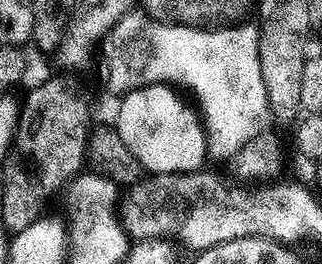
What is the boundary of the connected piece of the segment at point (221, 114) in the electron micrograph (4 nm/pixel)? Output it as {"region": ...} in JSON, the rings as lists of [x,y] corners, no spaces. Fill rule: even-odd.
{"region":[[[150,21],[147,24],[147,27],[140,28],[130,40],[121,44],[120,49],[126,55],[119,50],[108,59],[108,65],[114,69],[115,96],[121,97],[138,87],[159,85],[169,85],[174,89],[187,87],[198,102],[196,107],[200,112],[200,120],[206,134],[206,153],[211,160],[231,160],[243,145],[247,145],[248,141],[271,126],[268,95],[264,93],[264,77],[260,77],[257,26],[222,25],[217,29],[207,29],[157,21]]]}

